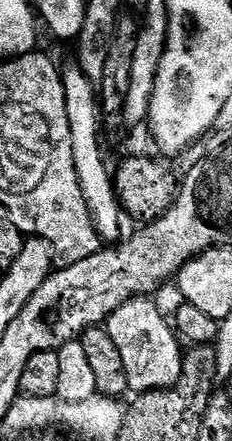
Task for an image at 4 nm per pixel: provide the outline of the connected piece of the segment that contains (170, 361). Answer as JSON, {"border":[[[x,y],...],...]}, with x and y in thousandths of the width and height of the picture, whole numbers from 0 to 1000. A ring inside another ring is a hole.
{"border":[[[625,669],[560,676],[453,726],[444,744],[478,760],[478,778],[496,778],[530,814],[530,841],[547,841],[547,868],[578,893],[672,882],[724,887],[759,873],[789,841],[784,776],[659,678]]]}

